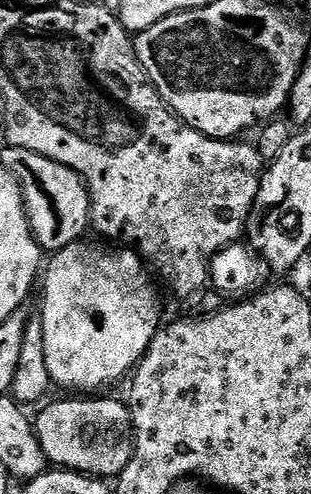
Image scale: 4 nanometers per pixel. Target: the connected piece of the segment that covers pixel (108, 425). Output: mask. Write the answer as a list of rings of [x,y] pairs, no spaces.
[[[70,397],[59,403],[47,402],[41,408],[38,419],[33,420],[34,433],[40,441],[40,449],[44,449],[47,464],[58,469],[77,471],[79,475],[91,477],[117,477],[132,461],[134,456],[134,422],[130,416],[129,406],[118,399],[98,399],[102,397]]]

